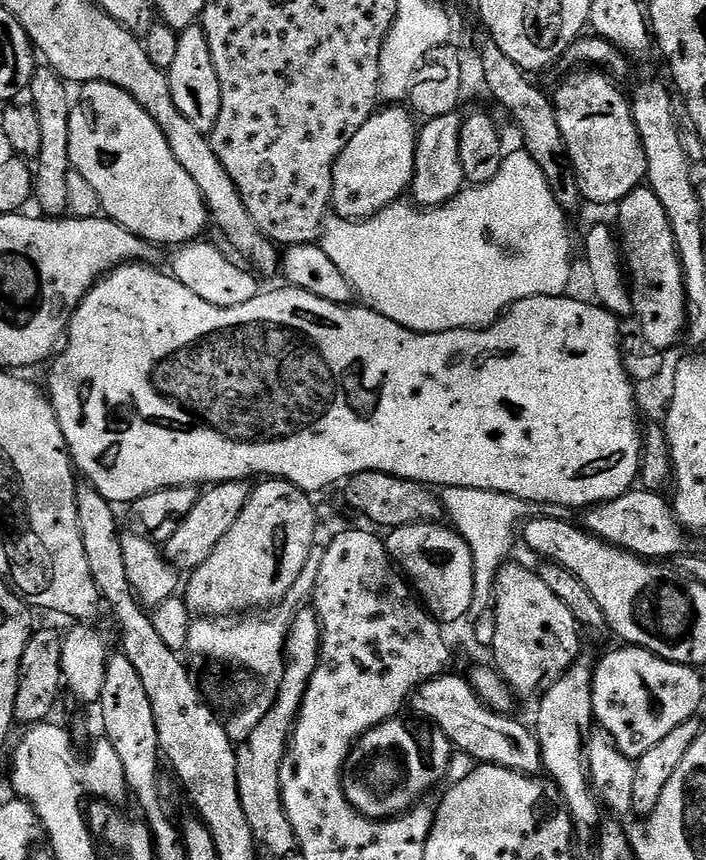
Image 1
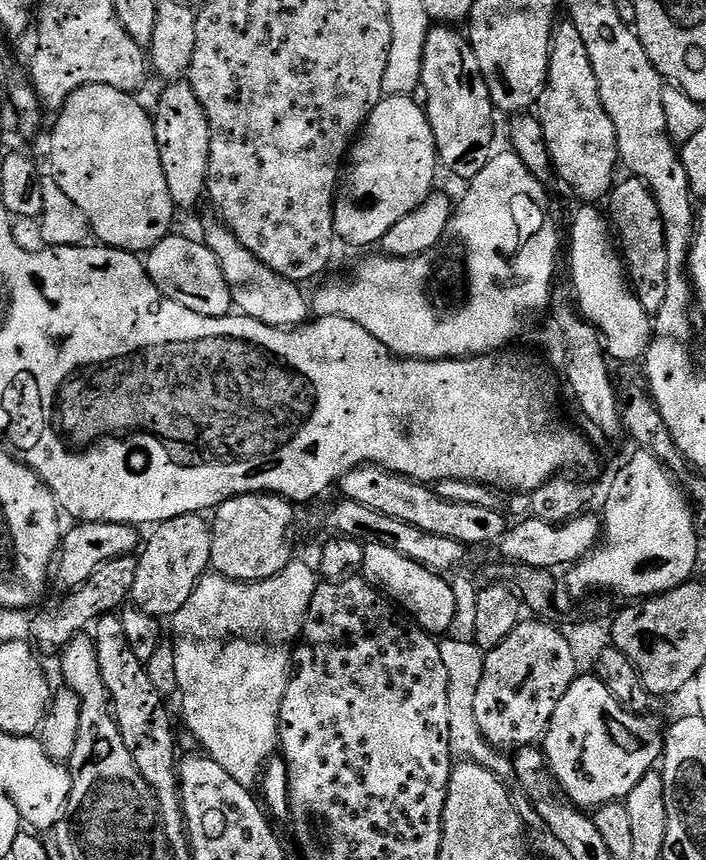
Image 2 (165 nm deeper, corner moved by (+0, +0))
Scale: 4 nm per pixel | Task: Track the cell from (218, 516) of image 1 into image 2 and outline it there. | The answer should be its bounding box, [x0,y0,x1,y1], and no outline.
[135,515,212,618]

